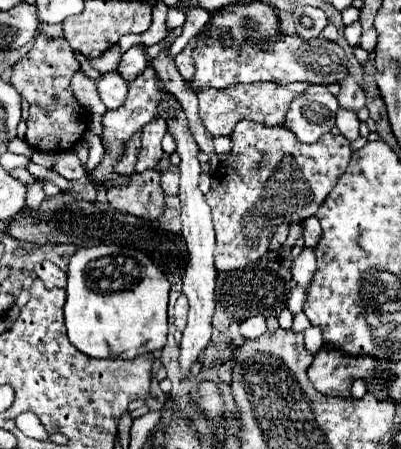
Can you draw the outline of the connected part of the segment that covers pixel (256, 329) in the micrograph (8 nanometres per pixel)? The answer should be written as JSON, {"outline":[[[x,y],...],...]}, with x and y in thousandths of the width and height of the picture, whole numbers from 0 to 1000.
{"outline":[[[653,702],[623,706],[608,719],[599,719],[599,746],[608,755],[643,755],[658,742],[663,742],[663,710]]]}

